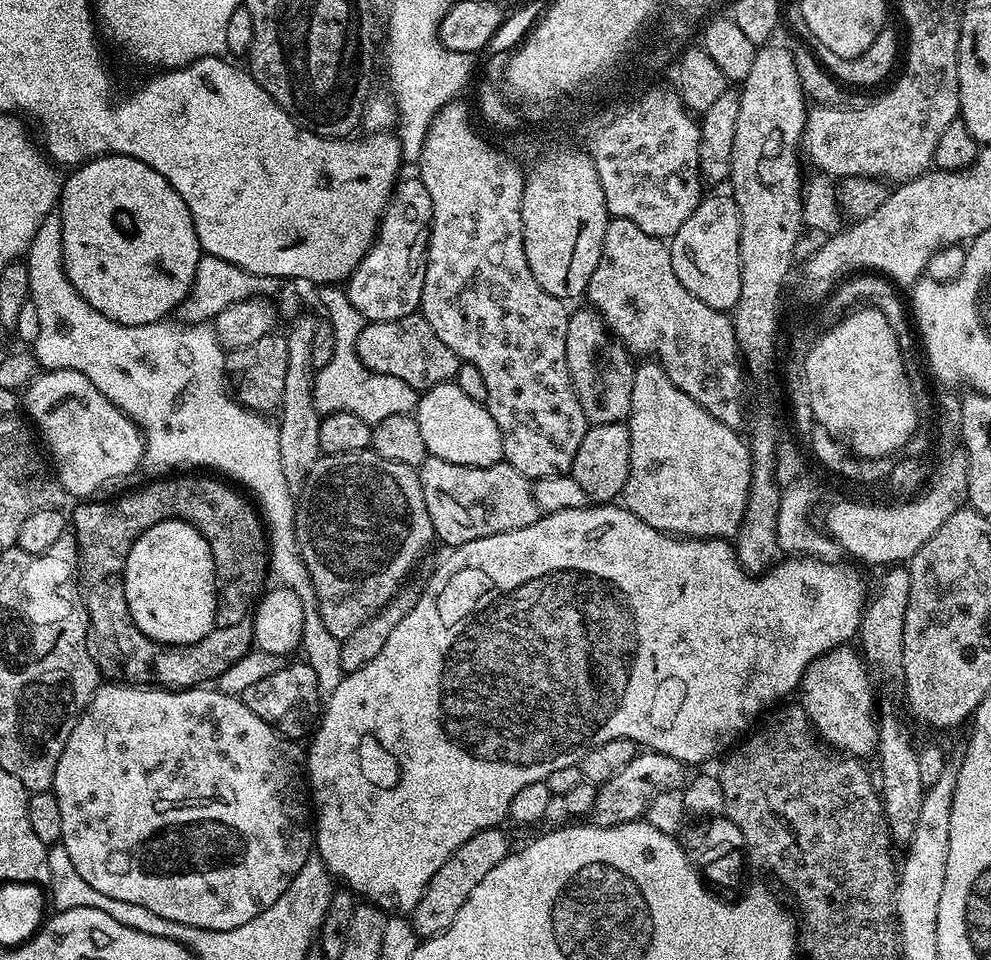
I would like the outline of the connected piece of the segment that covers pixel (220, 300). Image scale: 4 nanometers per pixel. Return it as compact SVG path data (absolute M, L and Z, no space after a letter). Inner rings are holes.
M207 254L201 255L198 262L198 270L194 274L194 282L186 294L186 298L180 303L178 316L183 323L202 324L215 321L216 315L226 306L234 302L242 302L253 298L268 298L264 296L276 296L280 303L280 312L287 318L292 318L301 311L300 300L292 288L280 288L281 281L275 276L259 276L253 272L242 270L222 258L214 258Z

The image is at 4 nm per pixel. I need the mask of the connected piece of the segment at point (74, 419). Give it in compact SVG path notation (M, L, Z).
M69 368L41 371L23 393L22 404L23 407L24 404L28 407L27 419L31 421L34 428L36 423L35 431L38 436L40 431L39 439L42 444L44 439L43 447L46 452L48 447L47 455L50 457L54 475L69 497L91 497L93 495L91 492L98 491L103 484L110 483L115 476L130 475L144 460L144 433L140 431L136 421L131 420L121 408L114 406L114 402L110 402L110 398L106 398L106 394L102 394L102 390L98 390L98 386L90 382L90 378L86 378L86 374L78 374Z

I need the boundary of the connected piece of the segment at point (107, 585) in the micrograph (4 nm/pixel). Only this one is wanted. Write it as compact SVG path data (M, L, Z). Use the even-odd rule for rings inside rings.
M84 560L84 569L78 572L78 582L81 586L80 601L84 604L88 623L92 625L92 636L86 634L86 646L97 668L101 664L104 664L104 668L112 668L109 681L123 682L133 686L155 686L169 690L208 686L219 676L226 674L226 670L230 670L230 666L234 666L238 658L253 651L252 621L248 618L232 626L215 627L210 634L206 634L206 638L193 644L160 644L146 634L142 634L142 630L138 630L138 626L132 621L130 606L124 608L124 605L127 604L126 590L120 592L120 587L124 585L124 568L96 568L96 580L92 580L92 564Z

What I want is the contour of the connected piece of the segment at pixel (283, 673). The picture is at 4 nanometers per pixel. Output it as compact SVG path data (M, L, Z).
M307 662L300 664L285 663L282 670L274 670L274 674L254 682L250 690L243 694L243 702L272 728L289 738L307 737L310 729L317 723L322 712L322 697L318 690L318 674L310 670Z

